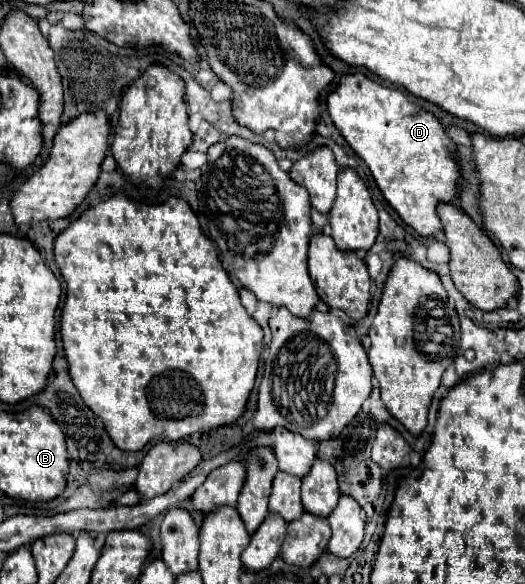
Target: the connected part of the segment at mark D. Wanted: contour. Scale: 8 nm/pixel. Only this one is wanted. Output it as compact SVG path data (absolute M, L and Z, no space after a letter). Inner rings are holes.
M361 72L341 78L335 92L327 96L327 110L331 114L333 124L347 140L347 144L369 166L383 198L391 204L399 218L407 226L411 226L421 238L435 238L435 234L441 232L437 206L459 198L457 148L451 142L451 138L447 138L443 124L431 112L425 112L421 106L409 102L409 98L403 92L383 88Z

